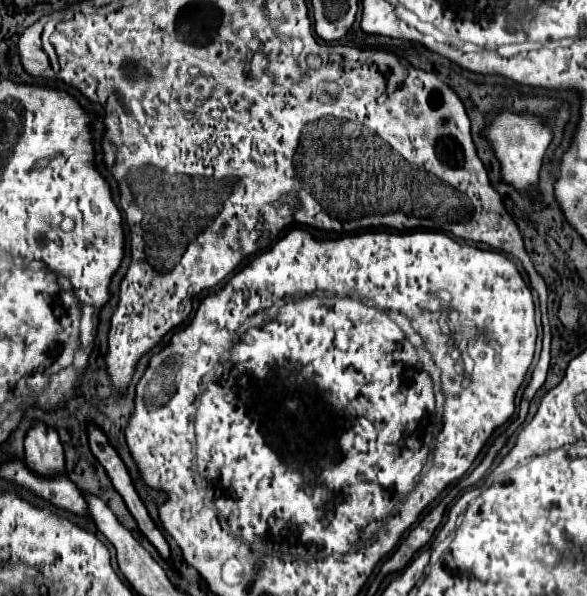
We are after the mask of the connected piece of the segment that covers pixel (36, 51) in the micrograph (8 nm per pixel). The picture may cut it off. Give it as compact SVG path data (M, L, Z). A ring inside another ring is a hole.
M41 17L37 23L29 25L19 37L21 63L31 77L47 77L47 55L41 47L41 29L45 23L47 17Z

